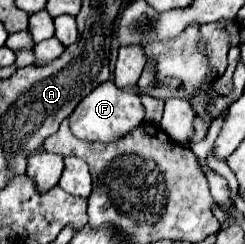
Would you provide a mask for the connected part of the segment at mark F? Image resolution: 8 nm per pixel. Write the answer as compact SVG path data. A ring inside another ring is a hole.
M105 81L99 87L95 87L83 101L75 107L75 111L69 117L69 127L75 137L87 139L87 141L101 141L111 143L133 131L143 123L145 109L141 105L141 97L135 95L133 89L119 89L113 85L113 81Z

